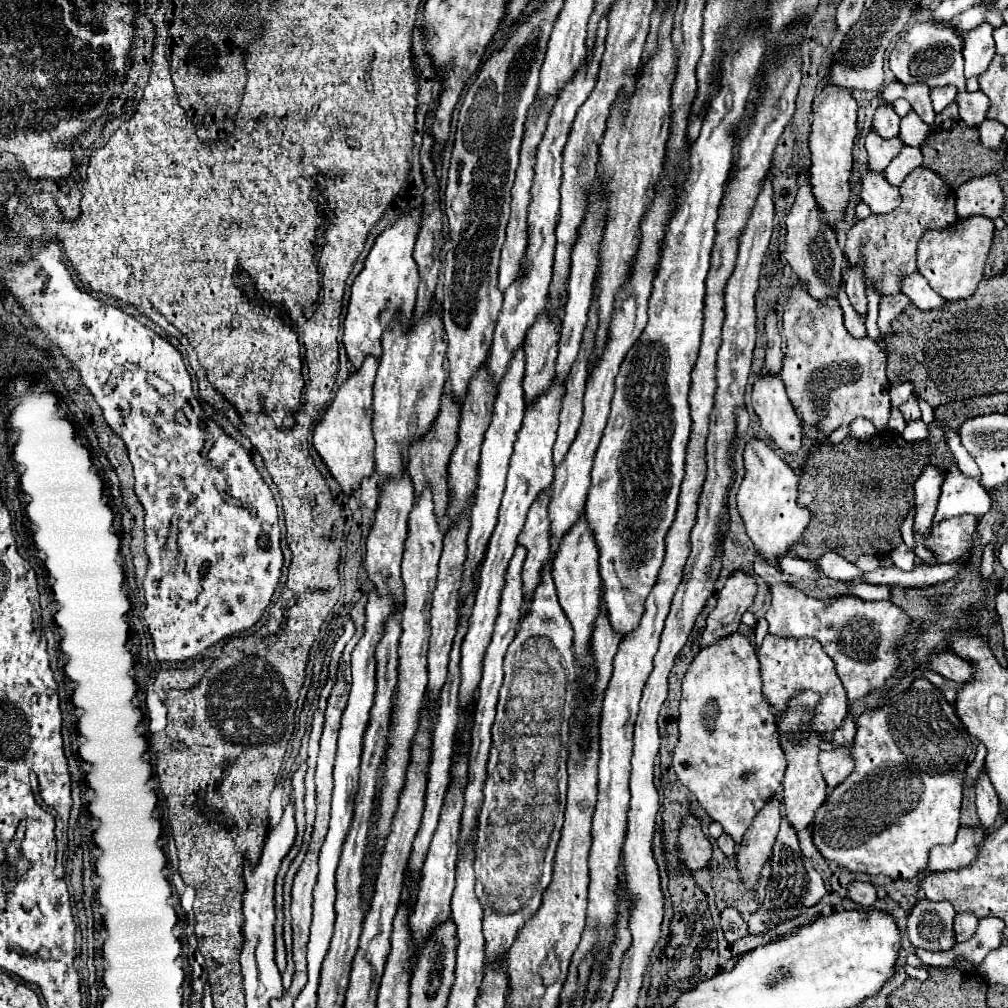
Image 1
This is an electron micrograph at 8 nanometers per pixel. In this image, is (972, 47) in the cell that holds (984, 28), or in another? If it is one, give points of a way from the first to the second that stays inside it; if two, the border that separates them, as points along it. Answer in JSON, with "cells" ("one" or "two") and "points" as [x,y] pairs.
{"cells":"one","points":[[974,38]]}

